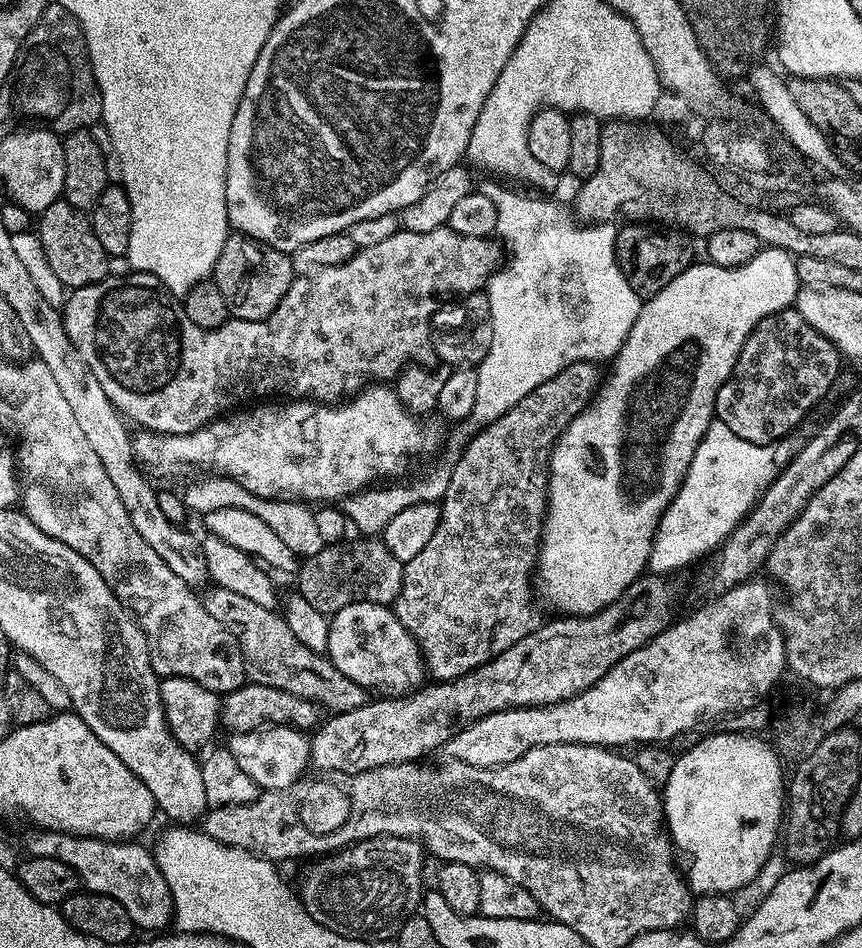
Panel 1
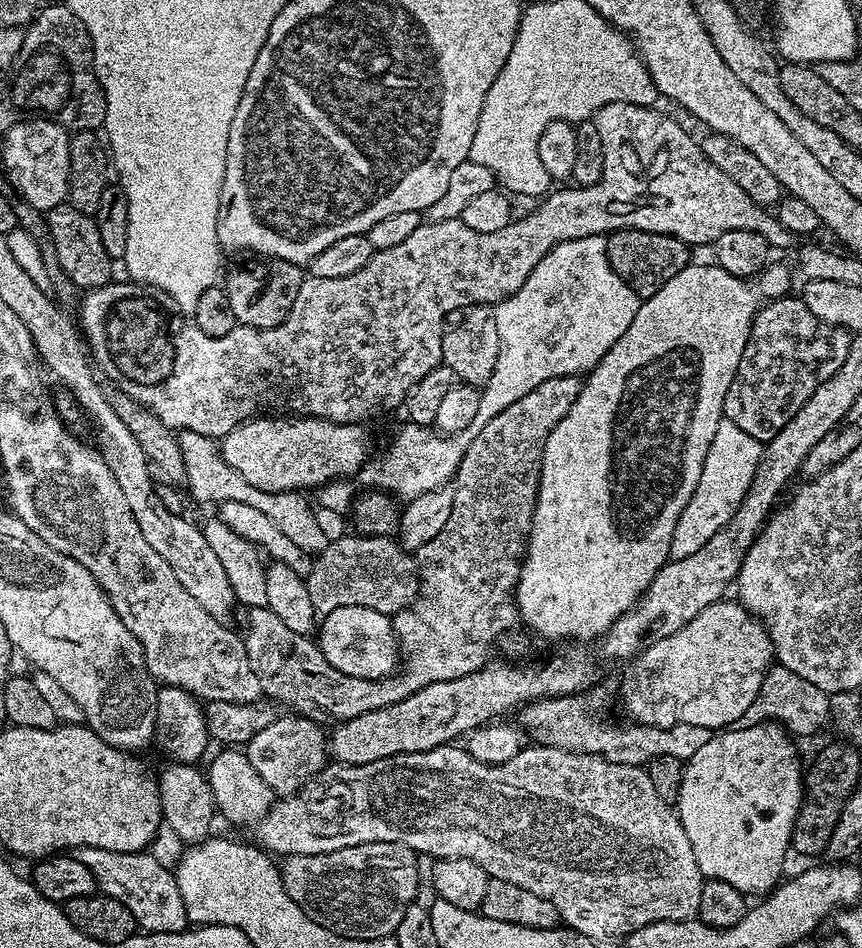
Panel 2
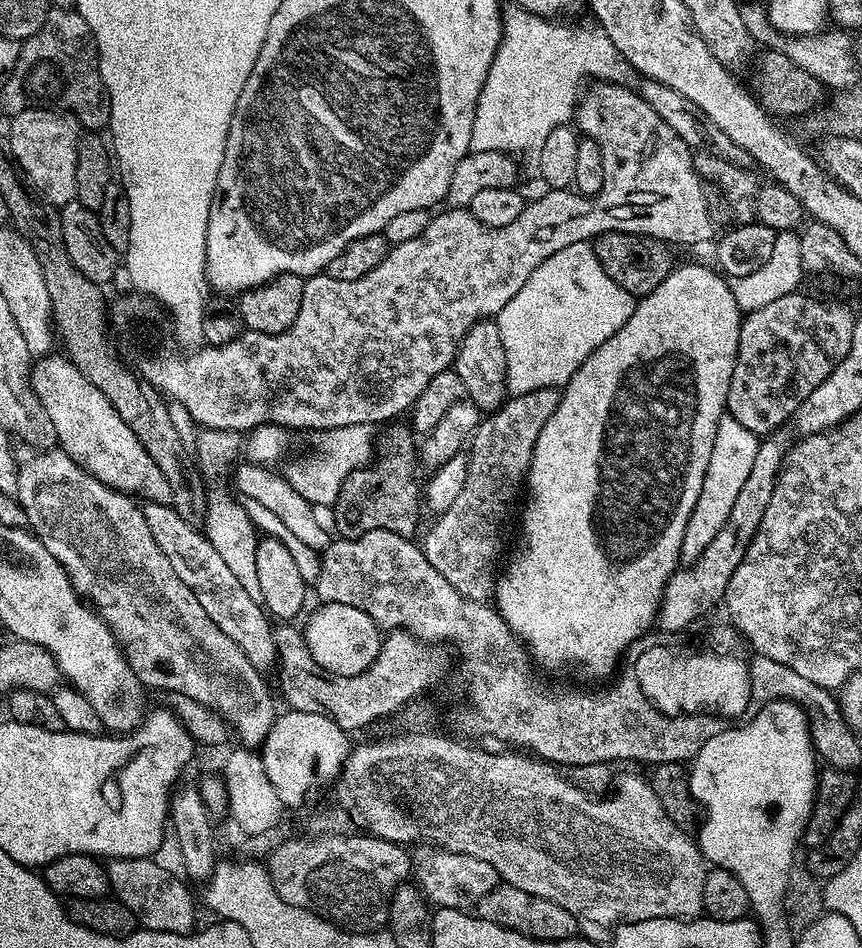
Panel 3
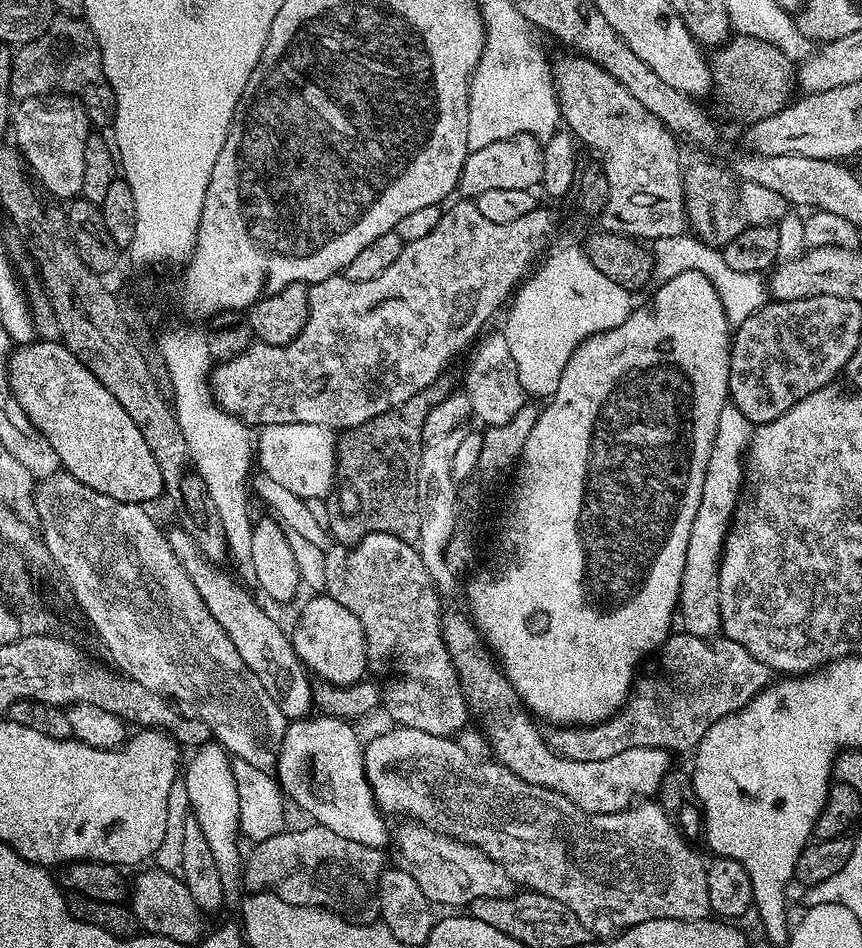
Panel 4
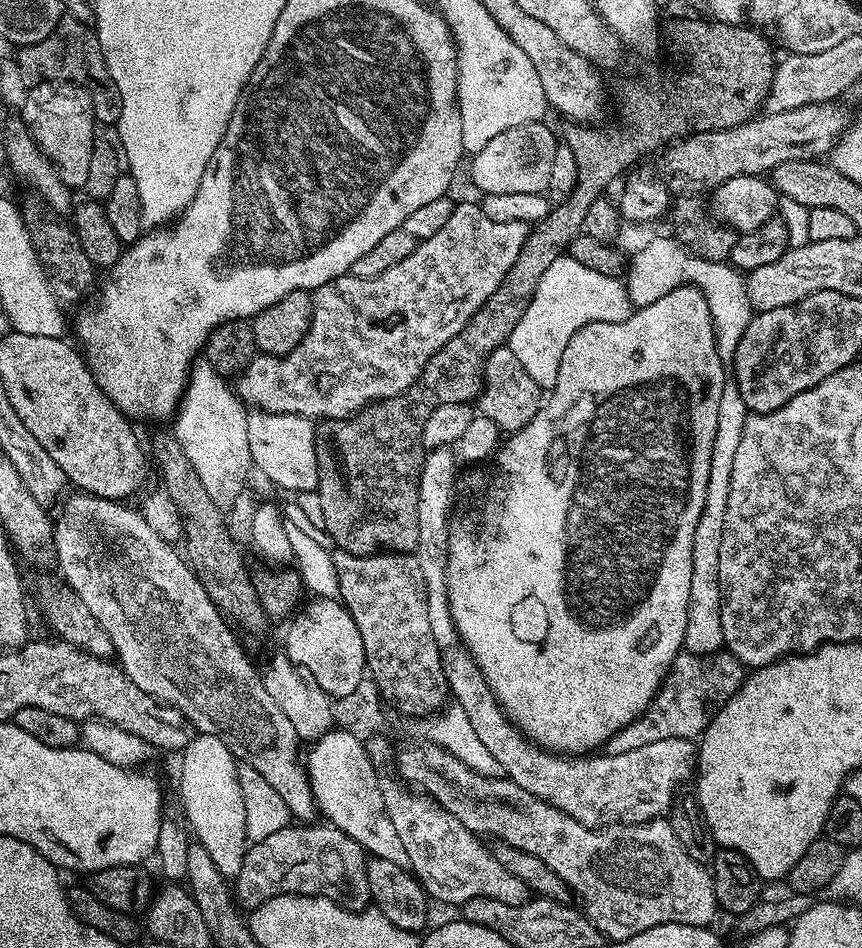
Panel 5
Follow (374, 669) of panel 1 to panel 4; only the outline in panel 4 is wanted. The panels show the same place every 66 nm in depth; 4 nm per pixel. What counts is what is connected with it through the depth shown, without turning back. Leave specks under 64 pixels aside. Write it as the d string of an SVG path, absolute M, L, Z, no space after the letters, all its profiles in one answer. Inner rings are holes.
M316 594L313 600L304 604L296 625L290 628L292 648L296 651L296 658L304 665L309 673L324 672L323 683L343 686L345 684L361 683L360 671L366 665L366 645L364 642L364 628L346 606L334 602L326 594Z

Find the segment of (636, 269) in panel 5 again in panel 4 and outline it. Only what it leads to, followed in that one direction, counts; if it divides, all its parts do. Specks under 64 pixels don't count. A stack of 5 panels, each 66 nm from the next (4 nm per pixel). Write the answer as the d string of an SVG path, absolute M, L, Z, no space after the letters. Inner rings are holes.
M694 235L662 238L651 245L650 251L657 281L669 280L683 272L701 272L706 278L710 278L710 286L714 286L714 290L718 290L718 298L722 298L722 310L726 310L729 325L746 322L746 318L750 318L750 314L754 314L766 302L766 280L764 284L765 277L761 273L742 274L742 270L726 266L721 249L711 248Z

